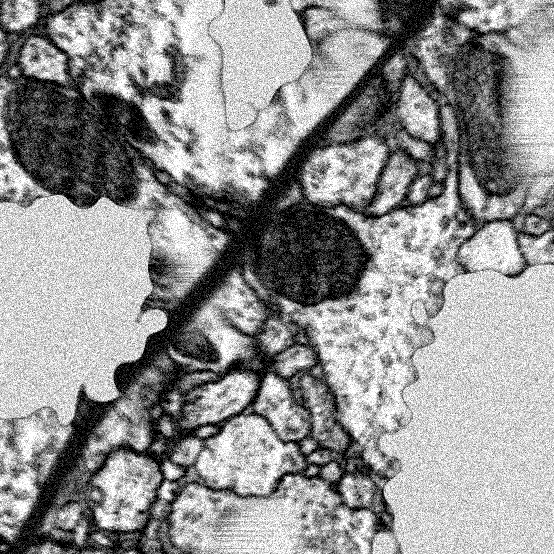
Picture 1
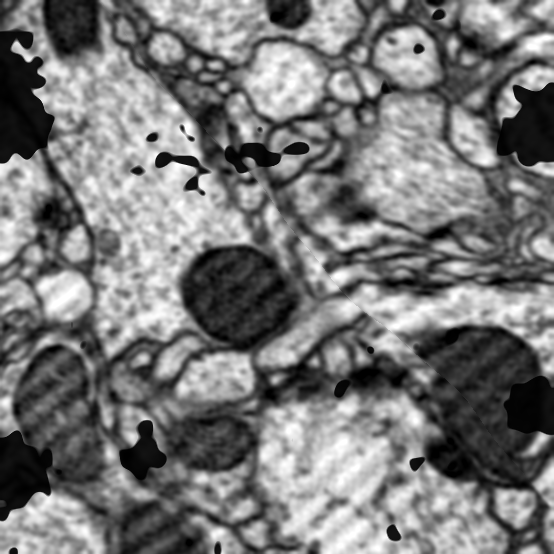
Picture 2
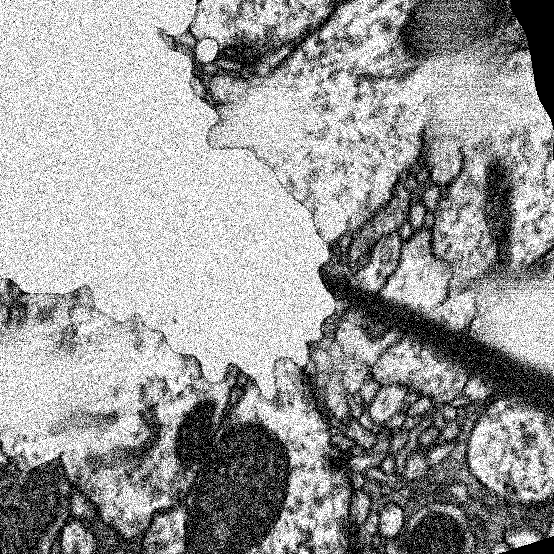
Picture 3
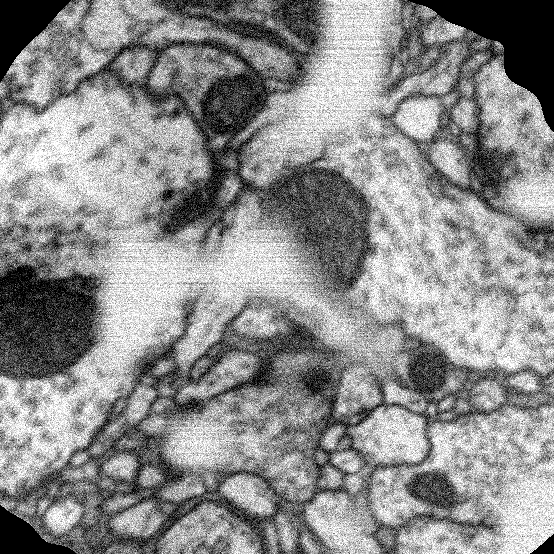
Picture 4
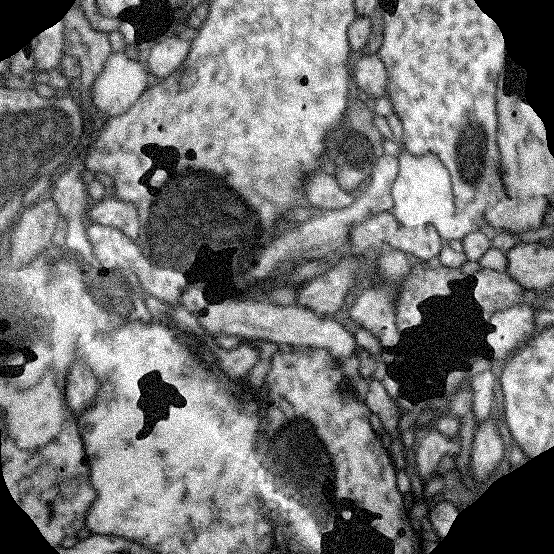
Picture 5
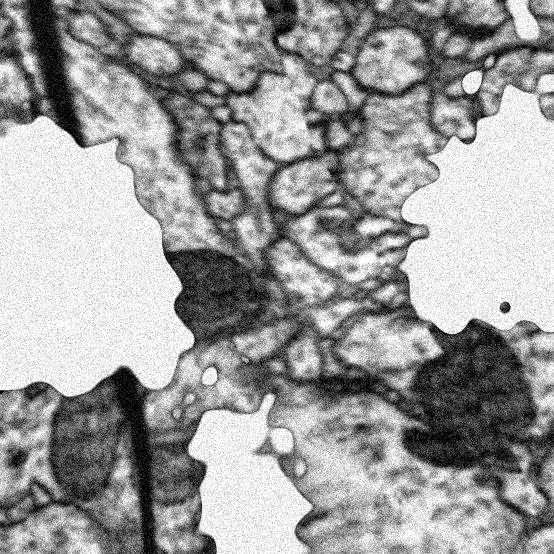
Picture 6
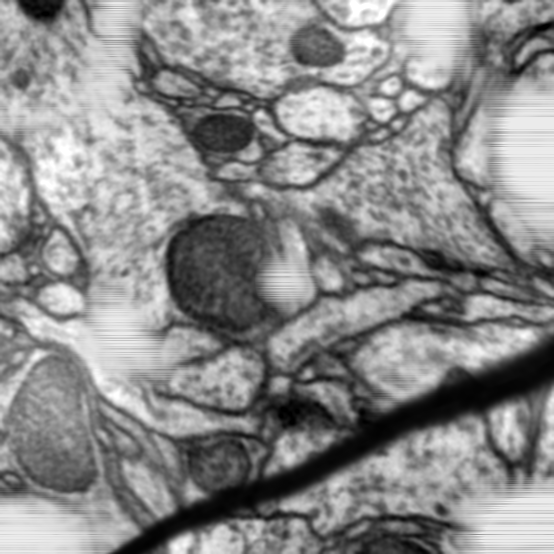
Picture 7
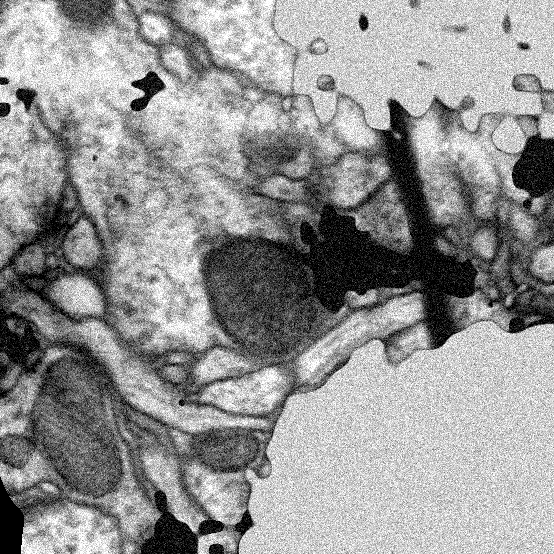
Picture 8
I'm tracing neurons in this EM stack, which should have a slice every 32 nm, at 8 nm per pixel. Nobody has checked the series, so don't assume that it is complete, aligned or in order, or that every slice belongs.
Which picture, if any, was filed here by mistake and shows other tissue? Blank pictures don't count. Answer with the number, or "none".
none

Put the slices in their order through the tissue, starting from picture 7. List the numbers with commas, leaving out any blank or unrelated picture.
7, 8, 4, 5, 2, 6, 1, 3

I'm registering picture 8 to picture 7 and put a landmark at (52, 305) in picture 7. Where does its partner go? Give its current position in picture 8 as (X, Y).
(67, 301)

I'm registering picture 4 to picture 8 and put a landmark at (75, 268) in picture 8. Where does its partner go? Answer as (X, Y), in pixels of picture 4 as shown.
(435, 138)

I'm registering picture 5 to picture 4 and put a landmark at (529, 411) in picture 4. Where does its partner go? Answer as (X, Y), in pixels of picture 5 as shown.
(388, 31)

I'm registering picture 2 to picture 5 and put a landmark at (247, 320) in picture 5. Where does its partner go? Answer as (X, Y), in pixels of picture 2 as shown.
(306, 333)

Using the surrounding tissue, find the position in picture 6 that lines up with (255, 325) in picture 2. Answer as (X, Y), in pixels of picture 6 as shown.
(213, 319)

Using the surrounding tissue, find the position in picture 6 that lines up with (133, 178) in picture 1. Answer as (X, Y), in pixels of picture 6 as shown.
(424, 387)

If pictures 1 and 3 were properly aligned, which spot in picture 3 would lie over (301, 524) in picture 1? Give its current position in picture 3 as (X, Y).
(478, 228)

